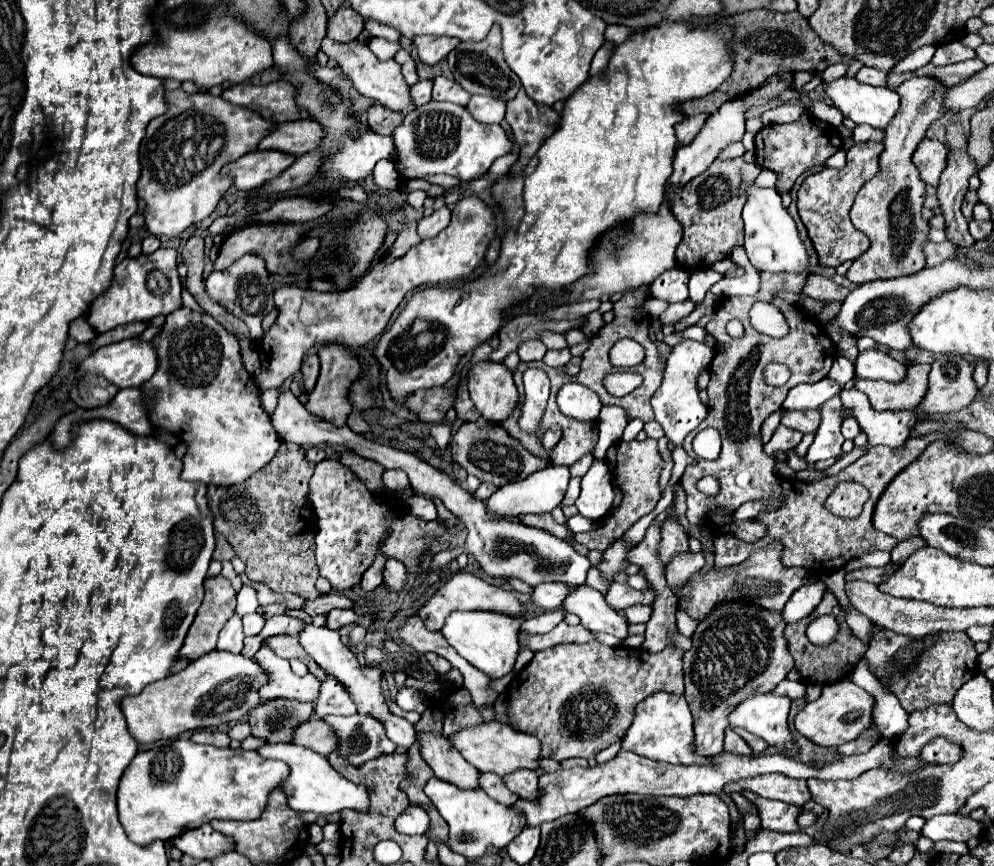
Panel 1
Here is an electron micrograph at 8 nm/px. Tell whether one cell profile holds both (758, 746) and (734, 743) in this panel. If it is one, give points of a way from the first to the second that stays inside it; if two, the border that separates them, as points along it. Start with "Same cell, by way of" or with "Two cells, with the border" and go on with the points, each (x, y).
Two cells, with the border (734, 729), (748, 743), (748, 746), (752, 748), (754, 754)

